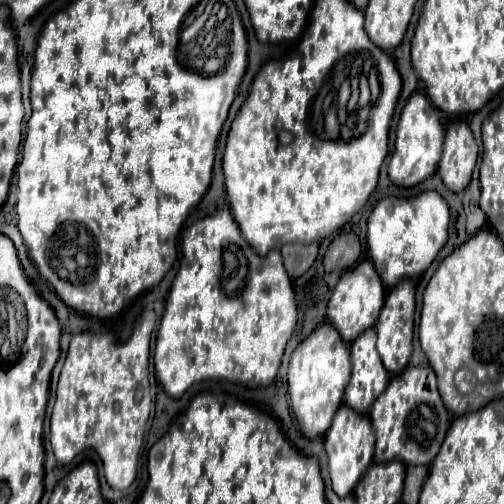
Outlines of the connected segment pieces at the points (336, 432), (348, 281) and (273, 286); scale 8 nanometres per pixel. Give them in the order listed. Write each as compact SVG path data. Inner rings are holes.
M342 404L342 408L334 416L330 430L324 436L324 448L326 448L326 456L328 456L328 472L332 478L332 488L338 496L350 494L354 490L356 482L360 480L360 476L372 464L374 440L376 438L374 438L372 422L366 416L356 414L350 406Z
M372 260L360 262L356 268L346 270L328 302L328 320L340 332L344 342L352 342L360 332L372 328L378 320L380 308L384 304L384 284L380 276L376 276L376 268L372 268Z
M216 210L184 232L180 270L172 282L156 336L156 378L174 398L180 398L194 382L206 378L240 382L246 386L268 386L276 378L286 342L294 332L296 322L298 310L294 290L282 266L280 252L272 250L264 258L256 256L252 246L240 236L240 228L232 220L230 210Z

